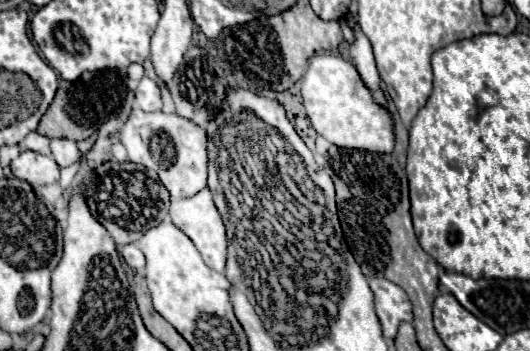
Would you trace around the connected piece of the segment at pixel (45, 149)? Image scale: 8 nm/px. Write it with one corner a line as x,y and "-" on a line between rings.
32,132
32,134
28,134
20,144
18,144
18,148
22,150
22,148
28,148
28,150
34,150
34,152
38,152
38,154
44,154
44,156
48,156
50,154
50,146
48,146
48,138
46,136
42,136
42,134
38,134
38,132

